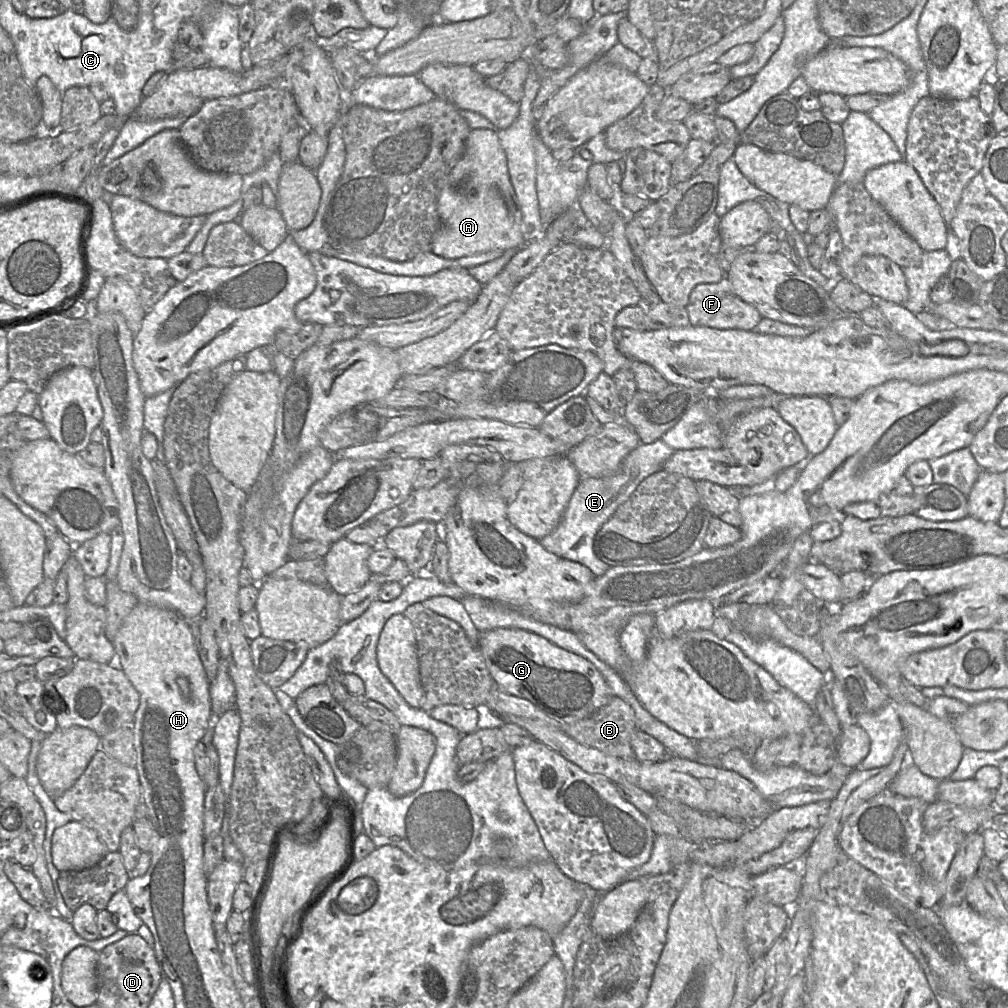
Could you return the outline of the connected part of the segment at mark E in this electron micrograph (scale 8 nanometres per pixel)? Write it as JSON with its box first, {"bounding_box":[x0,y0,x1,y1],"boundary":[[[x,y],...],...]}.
{"bounding_box":[538,439,674,577],"boundary":[[[661,439],[650,444],[640,443],[623,459],[614,474],[596,478],[581,476],[560,523],[550,534],[538,540],[539,543],[556,556],[584,565],[595,577],[605,574],[610,566],[602,562],[593,551],[596,533],[646,477],[663,469],[674,452]]]}

